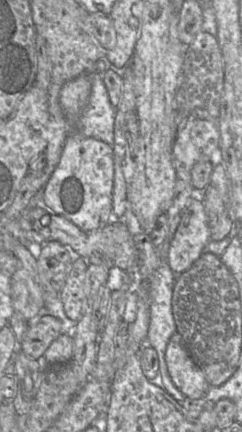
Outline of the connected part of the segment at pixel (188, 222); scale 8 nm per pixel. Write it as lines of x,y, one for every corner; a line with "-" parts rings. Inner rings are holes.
194,195
182,214
180,223
170,242
166,260
175,274
188,270
205,251
210,228
203,201

